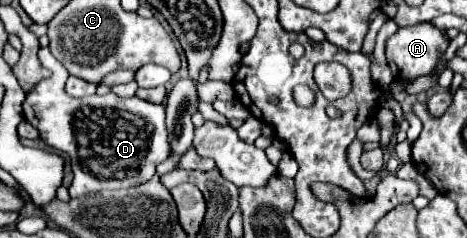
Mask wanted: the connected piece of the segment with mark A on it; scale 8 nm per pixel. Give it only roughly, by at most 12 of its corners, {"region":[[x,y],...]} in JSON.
{"region":[[431,22],[399,28],[387,42],[397,80],[429,76],[449,46]]}

